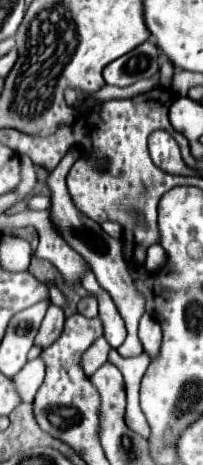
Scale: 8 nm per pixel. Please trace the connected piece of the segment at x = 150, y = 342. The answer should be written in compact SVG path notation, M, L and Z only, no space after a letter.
M143 316L139 322L139 340L145 348L145 352L151 354L151 358L157 356L159 346L161 346L161 326L157 320Z

